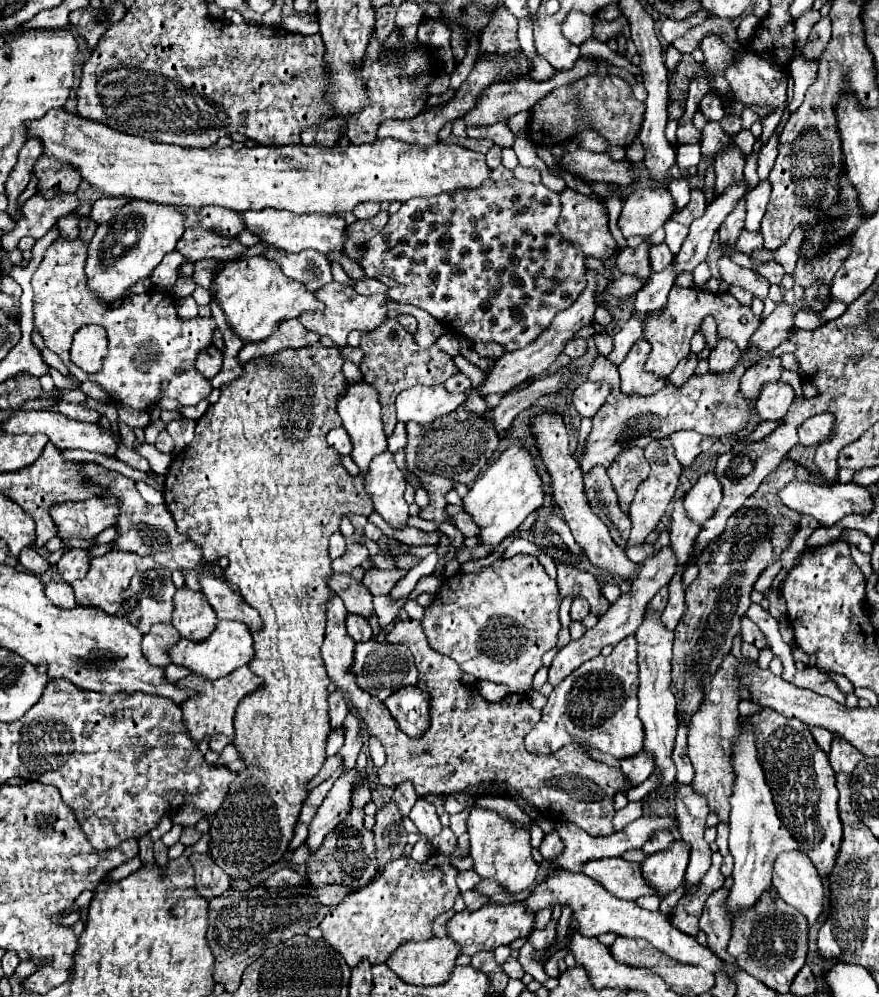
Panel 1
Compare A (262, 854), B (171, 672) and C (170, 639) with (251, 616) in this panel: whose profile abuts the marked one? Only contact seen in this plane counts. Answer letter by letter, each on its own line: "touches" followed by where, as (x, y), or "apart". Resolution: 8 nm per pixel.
A: touches (245, 601)
B: apart
C: apart

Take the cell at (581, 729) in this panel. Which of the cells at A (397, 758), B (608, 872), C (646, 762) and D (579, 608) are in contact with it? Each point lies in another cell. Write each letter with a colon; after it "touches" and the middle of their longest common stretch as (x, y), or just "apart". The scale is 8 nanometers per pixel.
A: touches (551, 752)
B: apart
C: touches (632, 755)
D: apart

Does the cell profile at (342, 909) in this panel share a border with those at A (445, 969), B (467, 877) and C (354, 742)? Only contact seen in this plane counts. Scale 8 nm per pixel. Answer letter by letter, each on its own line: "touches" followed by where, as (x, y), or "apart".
A: touches (405, 942)
B: touches (456, 882)
C: apart

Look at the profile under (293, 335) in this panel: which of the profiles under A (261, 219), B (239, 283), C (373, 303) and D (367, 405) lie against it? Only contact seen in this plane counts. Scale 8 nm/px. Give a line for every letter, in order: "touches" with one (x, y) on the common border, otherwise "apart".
A: apart
B: touches (271, 334)
C: touches (307, 328)
D: apart

